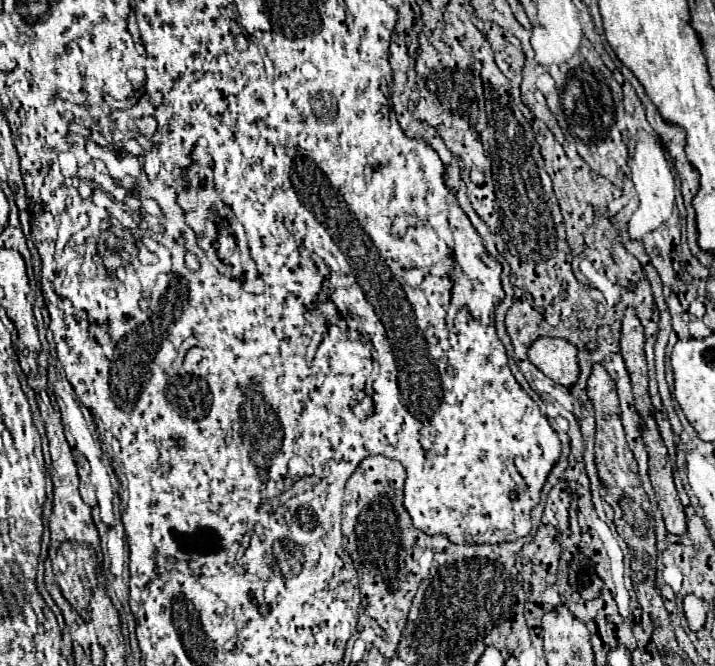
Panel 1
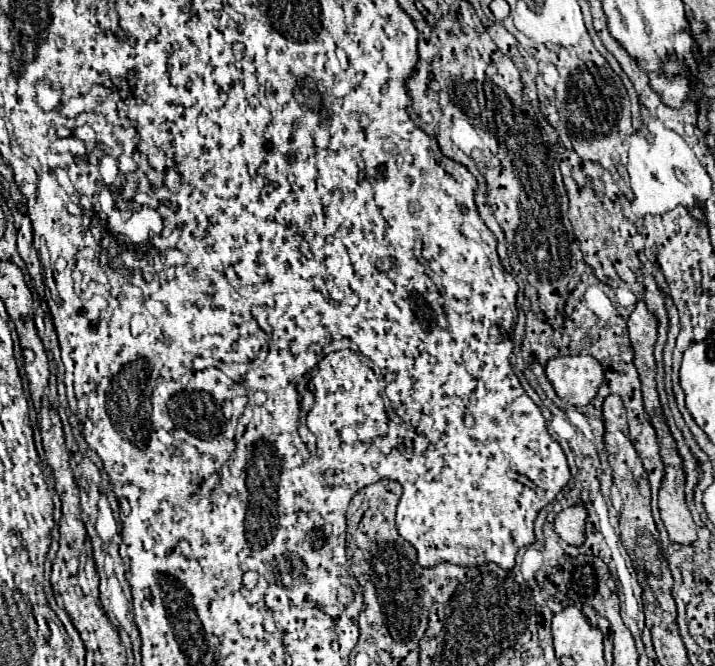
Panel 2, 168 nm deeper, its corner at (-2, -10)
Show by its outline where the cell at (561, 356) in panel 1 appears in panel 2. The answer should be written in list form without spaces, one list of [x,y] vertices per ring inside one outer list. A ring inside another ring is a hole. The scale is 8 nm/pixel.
[[[586,354],[552,358],[546,364],[546,376],[556,394],[572,406],[588,404],[604,380],[600,362]]]

